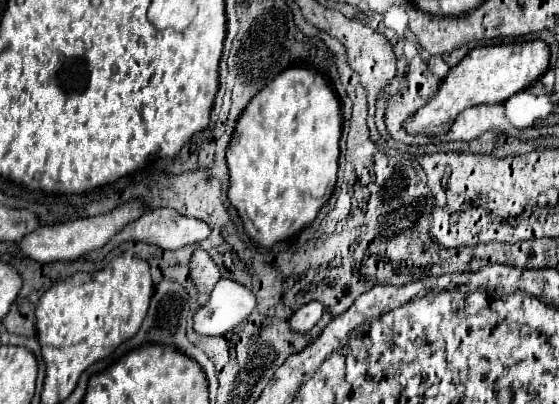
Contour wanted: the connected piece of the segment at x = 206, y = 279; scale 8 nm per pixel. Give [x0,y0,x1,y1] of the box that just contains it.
[190,250,222,302]

